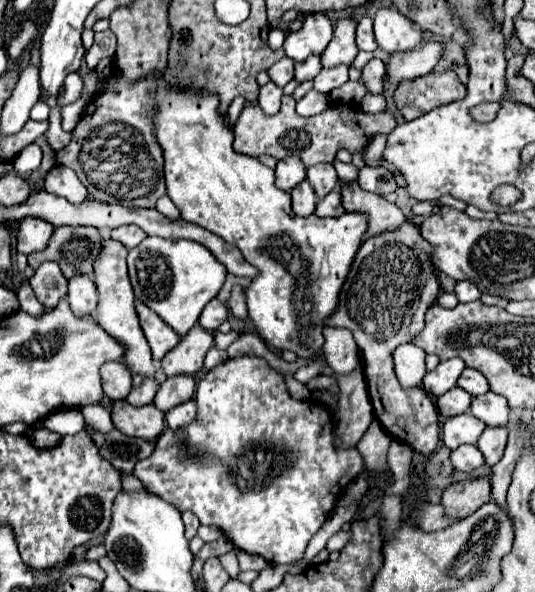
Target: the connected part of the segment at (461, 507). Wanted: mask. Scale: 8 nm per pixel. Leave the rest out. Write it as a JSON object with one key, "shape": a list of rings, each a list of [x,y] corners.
{"shape":[[[481,476],[449,484],[443,492],[441,504],[445,506],[447,516],[467,518],[489,500],[491,500],[491,482],[489,476]]]}

